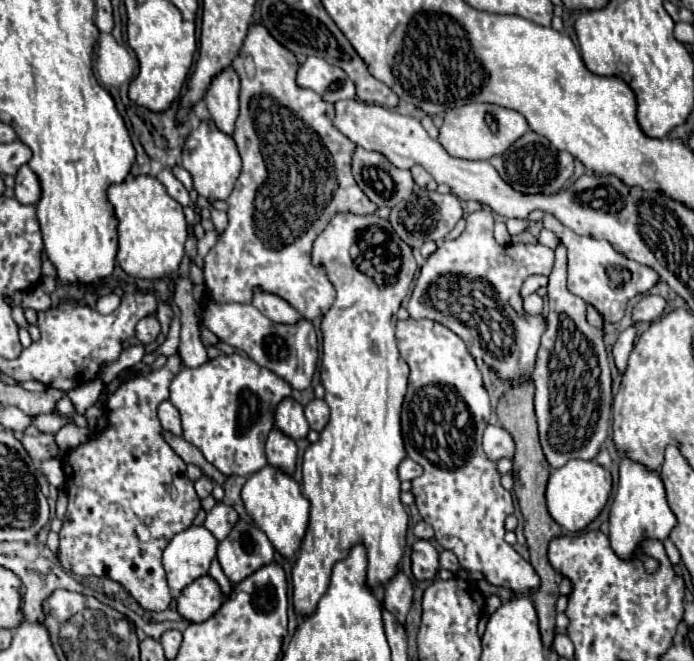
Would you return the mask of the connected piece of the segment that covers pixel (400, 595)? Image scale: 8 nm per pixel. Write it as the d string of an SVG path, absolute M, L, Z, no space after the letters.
M397 574L391 582L387 582L383 586L385 592L385 608L389 612L395 614L395 618L405 626L405 616L409 612L411 606L411 598L413 598L413 586L409 582L409 578L405 574Z

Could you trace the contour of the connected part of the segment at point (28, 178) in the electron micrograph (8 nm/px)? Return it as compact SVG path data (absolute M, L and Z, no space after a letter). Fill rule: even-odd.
M25 164L15 176L15 198L21 204L37 204L41 198L41 184L37 174Z

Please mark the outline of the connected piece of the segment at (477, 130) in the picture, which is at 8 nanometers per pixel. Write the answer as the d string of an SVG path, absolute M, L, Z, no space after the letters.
M465 104L453 108L445 114L445 122L439 128L441 146L455 158L465 160L489 160L497 154L503 154L517 138L529 130L529 124L523 114L497 106L497 104Z

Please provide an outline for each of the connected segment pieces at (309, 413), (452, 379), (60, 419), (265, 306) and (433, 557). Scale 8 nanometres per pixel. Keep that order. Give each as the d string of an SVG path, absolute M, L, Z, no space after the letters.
M315 398L305 406L305 418L313 430L321 432L329 422L329 406L323 400Z
M435 320L397 322L395 338L411 370L401 432L407 456L423 468L423 474L411 480L421 518L433 526L435 540L455 552L461 568L481 572L487 582L511 588L515 596L531 596L539 586L539 576L503 540L503 522L513 514L513 498L501 486L497 462L489 460L481 446L491 406L475 358L455 332Z
M41 414L41 416L35 416L35 426L41 430L41 432L51 432L55 434L59 428L63 428L65 424L73 422L73 418L69 416L63 416L63 414Z
M253 290L253 302L251 304L273 322L295 324L301 318L299 312L289 302L285 302L281 296L269 294L263 290Z
M417 540L413 544L411 568L417 580L433 580L439 570L439 554L427 540Z

